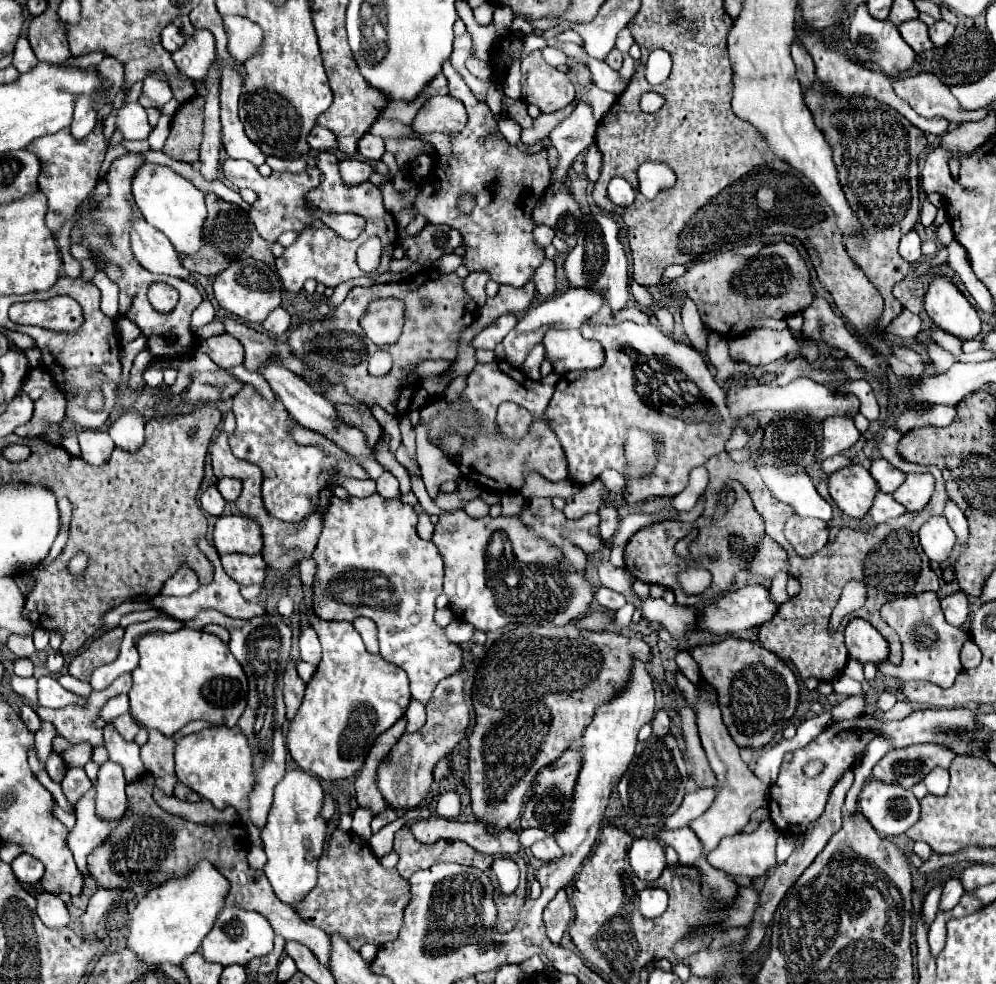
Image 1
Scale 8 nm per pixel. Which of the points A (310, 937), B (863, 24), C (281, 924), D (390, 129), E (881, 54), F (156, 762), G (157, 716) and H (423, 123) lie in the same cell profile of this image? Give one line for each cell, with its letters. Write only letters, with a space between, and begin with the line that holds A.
A C
B E
D
F
G
H

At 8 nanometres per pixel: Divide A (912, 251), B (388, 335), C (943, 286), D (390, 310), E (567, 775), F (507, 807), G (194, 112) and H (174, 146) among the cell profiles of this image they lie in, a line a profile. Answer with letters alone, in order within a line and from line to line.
A
B D
C
E
F
G H

